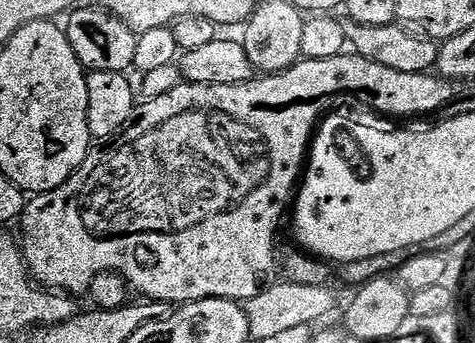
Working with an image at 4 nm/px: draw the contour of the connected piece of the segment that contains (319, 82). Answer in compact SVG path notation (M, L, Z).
M352 51L341 53L335 59L322 61L301 59L296 65L284 69L281 73L261 75L238 85L179 83L174 89L167 89L163 95L142 100L142 105L140 102L135 109L137 118L130 121L116 137L100 147L90 148L81 166L63 184L55 187L55 191L36 194L26 204L25 211L19 218L19 226L21 225L19 244L21 254L25 257L25 266L29 269L29 276L38 286L46 290L64 291L66 294L74 295L73 293L81 292L84 294L100 273L111 272L122 275L134 290L137 288L145 296L142 298L153 303L172 303L180 307L188 302L202 301L208 297L226 297L229 301L246 303L260 293L263 287L268 286L277 277L276 273L277 275L279 273L277 228L281 225L281 216L284 215L285 208L287 208L286 213L290 208L291 198L298 188L303 166L307 161L311 138L319 125L317 100L324 93L361 93L362 99L377 113L386 113L389 117L421 117L424 113L433 113L436 109L443 108L457 93L453 85L456 84L450 78L434 75L432 72L395 71L391 67L383 67L383 63L375 63Z

